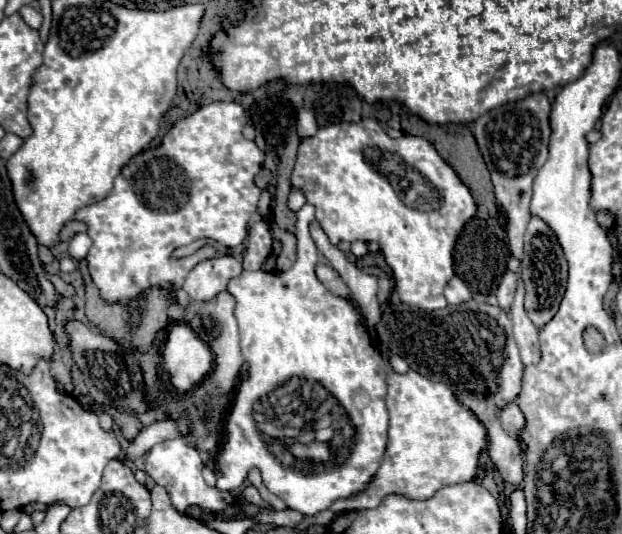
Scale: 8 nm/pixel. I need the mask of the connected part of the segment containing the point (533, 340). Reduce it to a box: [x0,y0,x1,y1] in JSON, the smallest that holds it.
[510,281,540,365]

